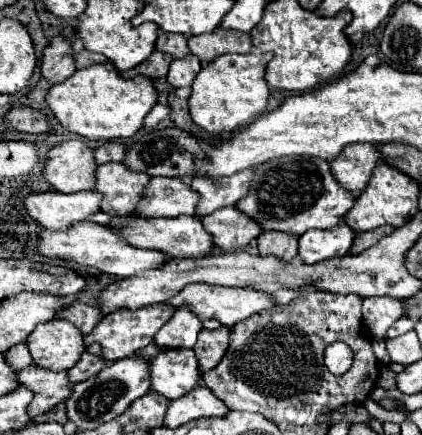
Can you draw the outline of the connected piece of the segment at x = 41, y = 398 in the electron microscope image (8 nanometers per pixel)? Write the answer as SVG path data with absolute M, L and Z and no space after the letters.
M30 366L18 372L18 382L34 392L34 400L30 404L30 416L46 414L60 402L66 402L72 392L72 382L68 380L68 372L50 372L48 368Z

